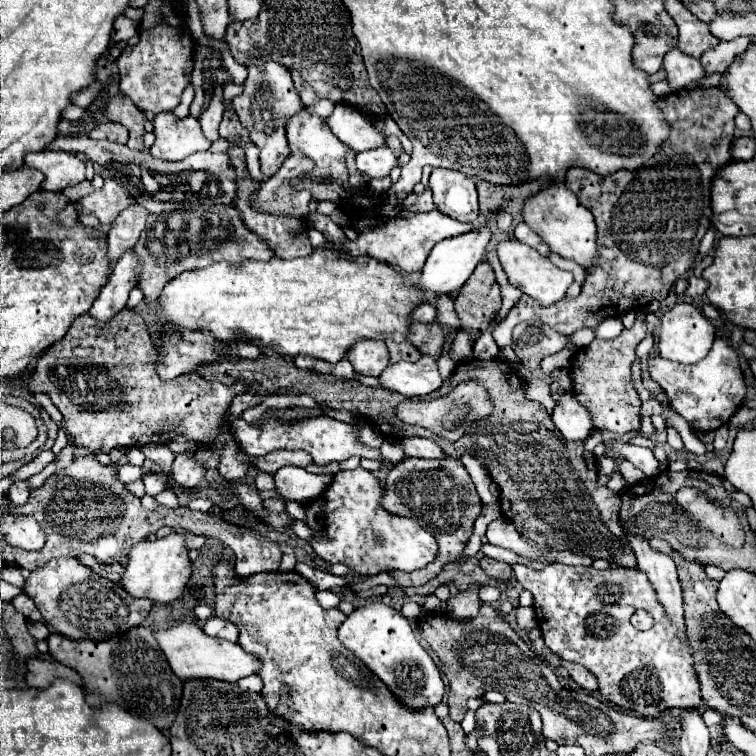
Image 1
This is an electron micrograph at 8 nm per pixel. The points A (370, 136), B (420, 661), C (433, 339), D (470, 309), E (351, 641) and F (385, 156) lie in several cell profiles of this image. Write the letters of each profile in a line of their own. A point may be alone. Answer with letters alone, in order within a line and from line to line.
A
B E
C
D
F

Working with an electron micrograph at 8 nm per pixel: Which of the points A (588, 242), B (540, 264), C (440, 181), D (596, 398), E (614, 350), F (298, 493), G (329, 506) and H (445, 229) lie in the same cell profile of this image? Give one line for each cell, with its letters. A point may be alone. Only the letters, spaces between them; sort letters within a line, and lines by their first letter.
A
B
C
D E
F
G
H

